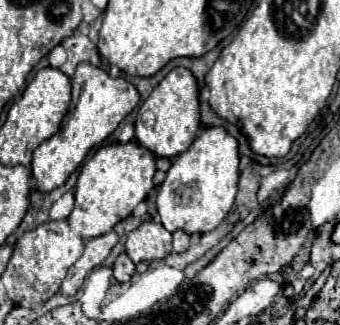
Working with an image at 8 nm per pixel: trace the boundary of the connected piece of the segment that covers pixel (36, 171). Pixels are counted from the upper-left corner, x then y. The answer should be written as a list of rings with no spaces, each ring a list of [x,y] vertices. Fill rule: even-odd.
[[[79,64],[75,76],[71,78],[71,84],[73,84],[71,104],[69,104],[71,114],[65,126],[55,136],[39,144],[33,152],[31,174],[37,182],[39,192],[51,192],[63,186],[65,180],[79,168],[79,164],[91,152],[91,148],[107,140],[113,134],[113,130],[121,124],[121,120],[139,102],[139,94],[133,84],[125,82],[123,78],[111,78],[107,72],[91,64]]]

